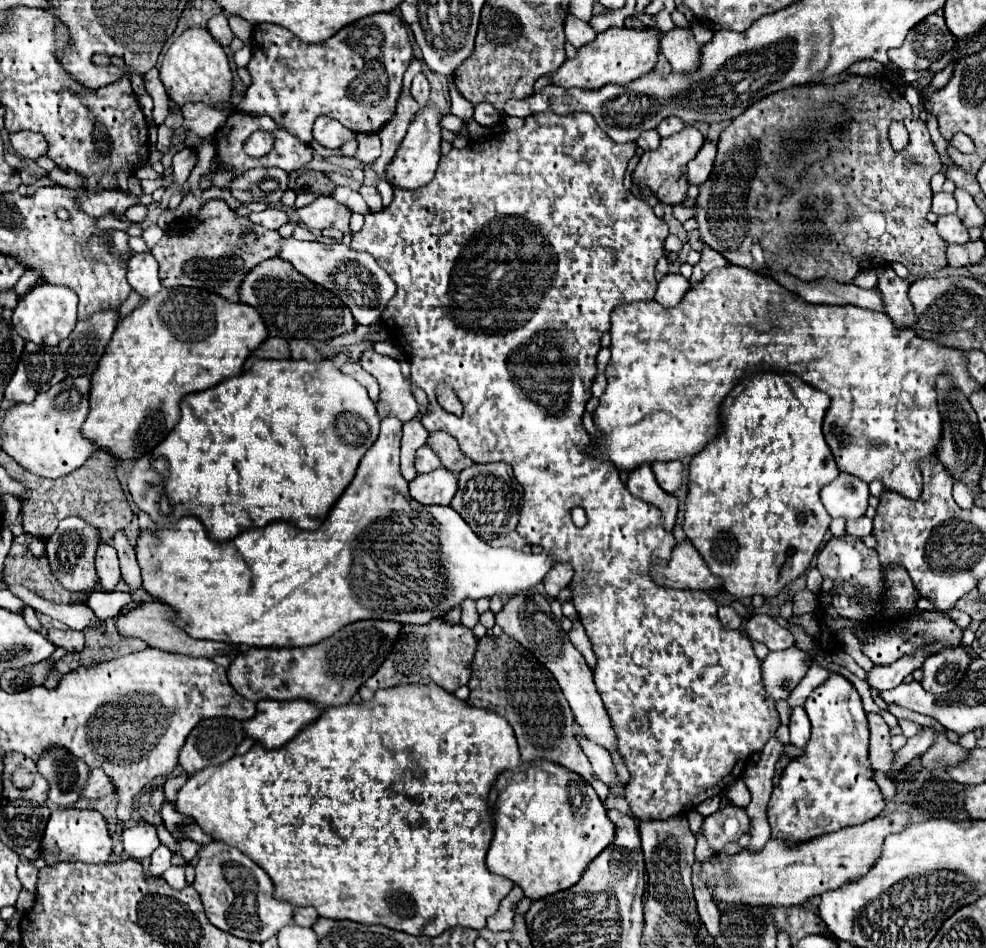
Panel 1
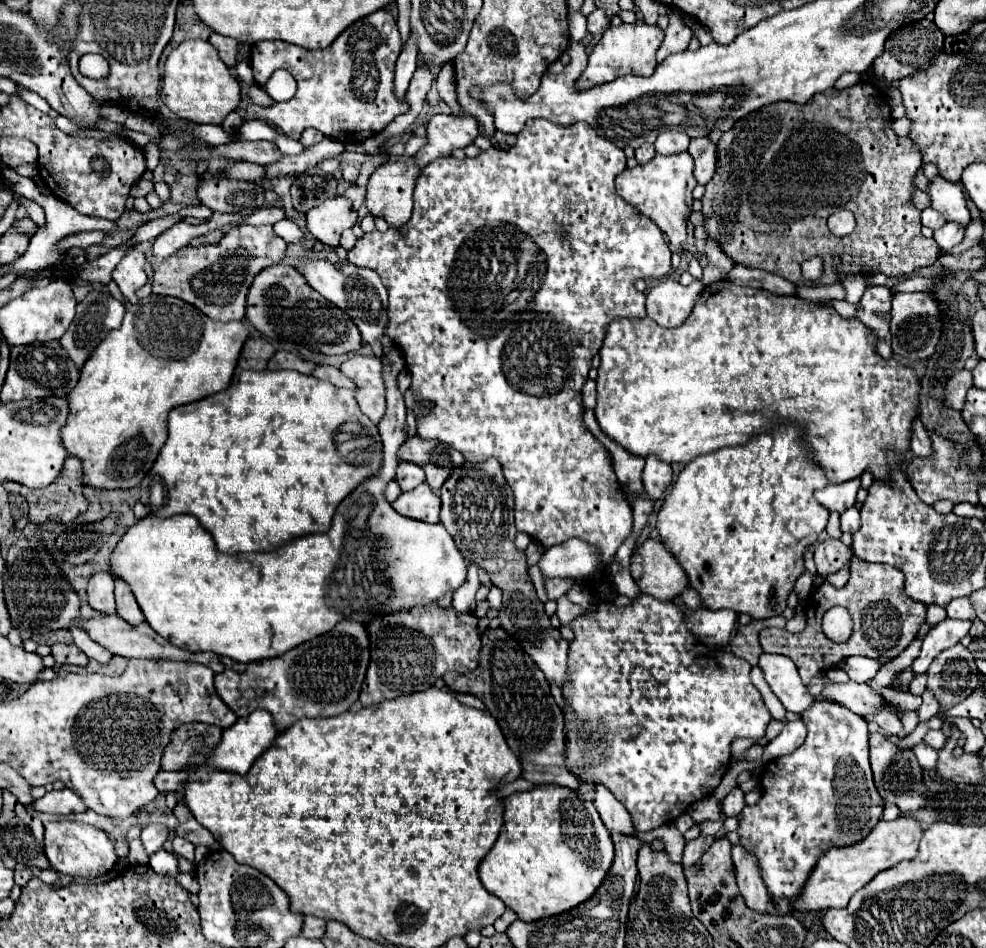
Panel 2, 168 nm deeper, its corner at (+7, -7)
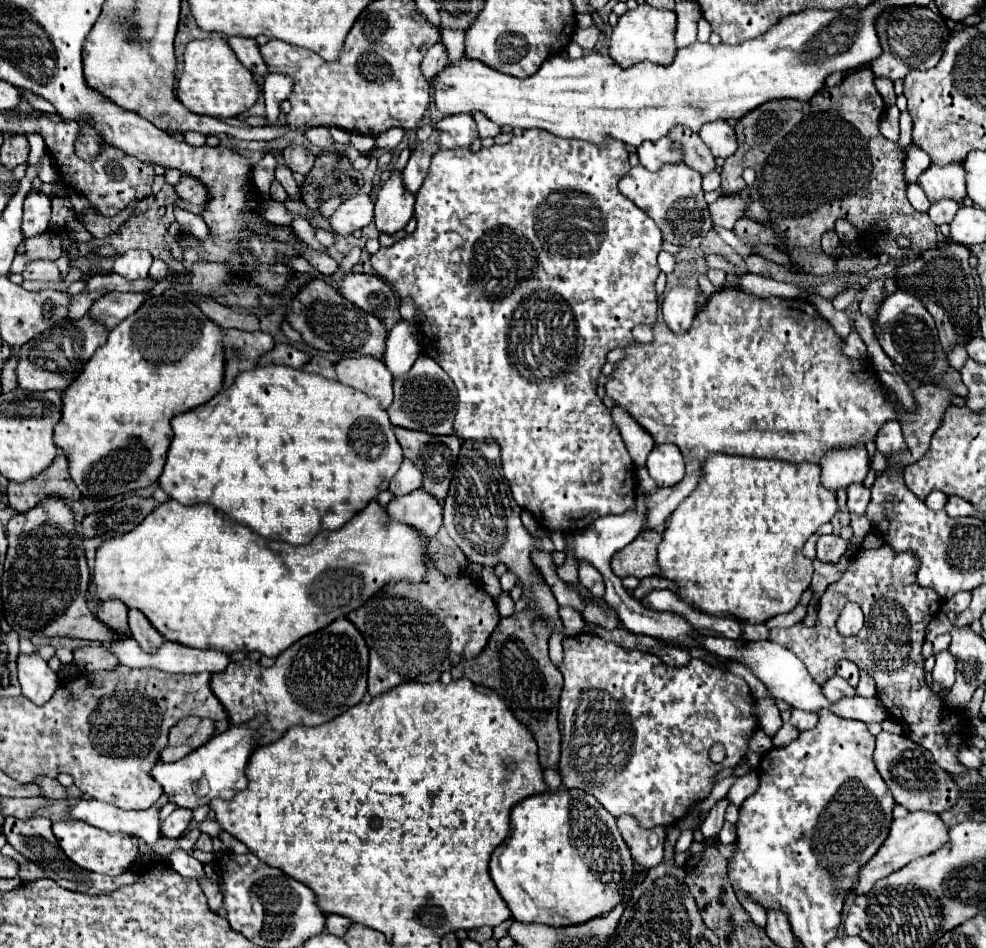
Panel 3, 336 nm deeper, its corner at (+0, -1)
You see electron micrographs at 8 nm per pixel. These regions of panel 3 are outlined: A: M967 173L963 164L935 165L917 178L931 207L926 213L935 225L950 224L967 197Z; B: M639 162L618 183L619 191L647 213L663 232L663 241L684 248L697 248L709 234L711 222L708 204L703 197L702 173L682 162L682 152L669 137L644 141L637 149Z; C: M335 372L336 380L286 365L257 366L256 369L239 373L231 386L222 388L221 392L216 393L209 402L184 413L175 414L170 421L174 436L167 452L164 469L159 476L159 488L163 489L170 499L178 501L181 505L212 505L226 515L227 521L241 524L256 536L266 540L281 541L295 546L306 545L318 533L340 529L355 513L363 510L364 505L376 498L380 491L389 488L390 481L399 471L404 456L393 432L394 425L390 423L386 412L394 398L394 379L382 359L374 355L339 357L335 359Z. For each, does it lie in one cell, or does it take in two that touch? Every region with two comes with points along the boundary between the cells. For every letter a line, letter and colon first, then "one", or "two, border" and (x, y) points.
A: two, border (931, 204), (941, 199), (951, 199), (959, 204)
B: two, border (681, 162), (669, 162), (651, 171), (642, 164), (639, 164)
C: two, border (336, 380), (373, 396), (378, 401), (379, 406), (385, 410)

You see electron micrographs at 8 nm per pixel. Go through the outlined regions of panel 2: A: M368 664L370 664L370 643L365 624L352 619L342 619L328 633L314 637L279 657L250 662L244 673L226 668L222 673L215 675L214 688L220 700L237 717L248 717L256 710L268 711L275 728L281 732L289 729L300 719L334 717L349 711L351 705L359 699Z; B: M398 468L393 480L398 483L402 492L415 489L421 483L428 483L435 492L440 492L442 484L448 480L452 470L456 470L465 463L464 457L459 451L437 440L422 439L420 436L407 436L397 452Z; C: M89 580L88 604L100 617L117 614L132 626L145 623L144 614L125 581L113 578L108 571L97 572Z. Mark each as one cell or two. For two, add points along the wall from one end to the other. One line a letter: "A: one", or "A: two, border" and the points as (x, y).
A: one
B: two, border (399, 461), (414, 462), (423, 471), (425, 482)
C: two, border (114, 578), (114, 604), (117, 613)

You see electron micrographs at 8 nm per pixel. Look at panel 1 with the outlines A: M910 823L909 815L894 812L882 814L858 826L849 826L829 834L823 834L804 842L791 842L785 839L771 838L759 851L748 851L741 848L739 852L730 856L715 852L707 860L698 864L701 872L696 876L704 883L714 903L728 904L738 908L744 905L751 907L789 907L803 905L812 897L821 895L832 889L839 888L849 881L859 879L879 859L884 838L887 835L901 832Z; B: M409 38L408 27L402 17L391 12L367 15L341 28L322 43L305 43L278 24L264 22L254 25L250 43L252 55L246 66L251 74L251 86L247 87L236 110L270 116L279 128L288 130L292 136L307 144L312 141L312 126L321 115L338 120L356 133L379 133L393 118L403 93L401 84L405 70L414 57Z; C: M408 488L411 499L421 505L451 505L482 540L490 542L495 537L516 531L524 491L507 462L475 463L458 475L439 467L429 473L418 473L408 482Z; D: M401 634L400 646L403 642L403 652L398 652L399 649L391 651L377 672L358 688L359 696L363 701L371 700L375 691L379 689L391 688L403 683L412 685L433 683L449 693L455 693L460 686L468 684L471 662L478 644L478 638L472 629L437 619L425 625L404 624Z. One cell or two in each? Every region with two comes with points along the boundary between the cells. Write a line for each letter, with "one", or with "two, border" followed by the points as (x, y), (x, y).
A: one
B: one
C: two, border (457, 475), (456, 491), (450, 499), (450, 504)
D: one

